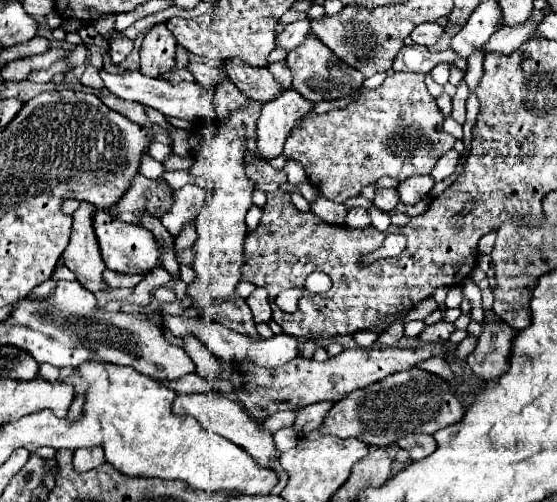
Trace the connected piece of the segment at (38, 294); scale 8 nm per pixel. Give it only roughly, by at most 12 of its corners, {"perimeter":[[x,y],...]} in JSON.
{"perimeter":[[54,279],[40,283],[30,291],[30,301],[44,301],[56,291]]}

